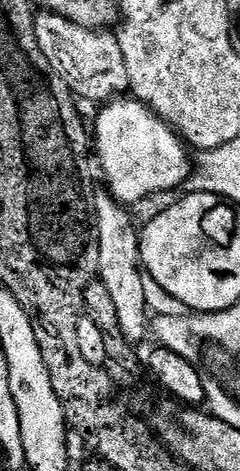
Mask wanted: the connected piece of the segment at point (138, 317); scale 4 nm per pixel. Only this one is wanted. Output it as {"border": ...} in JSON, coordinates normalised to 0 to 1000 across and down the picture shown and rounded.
{"border":[[[421,414],[400,427],[400,478],[417,507],[417,573],[408,592],[475,631],[492,656],[492,684],[508,709],[542,726],[567,726],[625,705],[617,671],[617,620],[600,614],[608,586],[583,558],[583,493],[550,478],[550,459],[521,435],[488,429],[463,414]]]}

